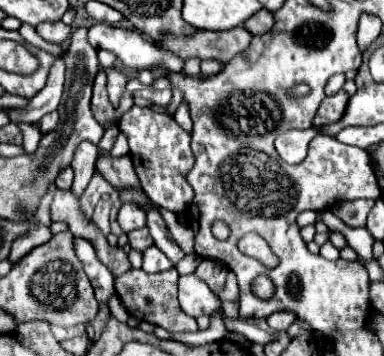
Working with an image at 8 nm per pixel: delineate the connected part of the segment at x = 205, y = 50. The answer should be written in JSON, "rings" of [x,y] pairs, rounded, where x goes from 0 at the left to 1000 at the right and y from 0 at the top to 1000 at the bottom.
{"rings":[[[620,73],[604,84],[583,84],[583,90],[516,84],[490,107],[432,96],[427,124],[417,124],[417,129],[458,146],[479,169],[510,157],[521,169],[552,163],[552,169],[589,180],[615,152],[635,146],[646,135],[651,112],[656,112],[656,96],[641,79]]]}

